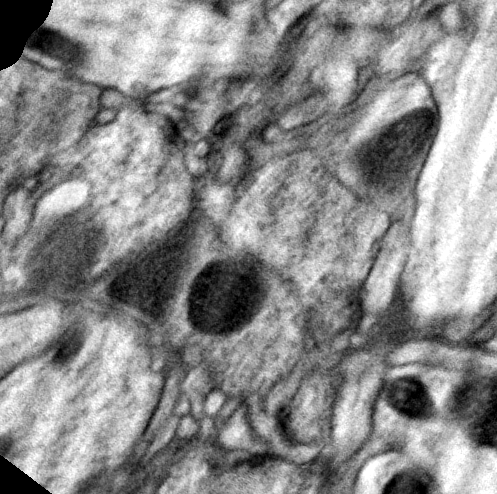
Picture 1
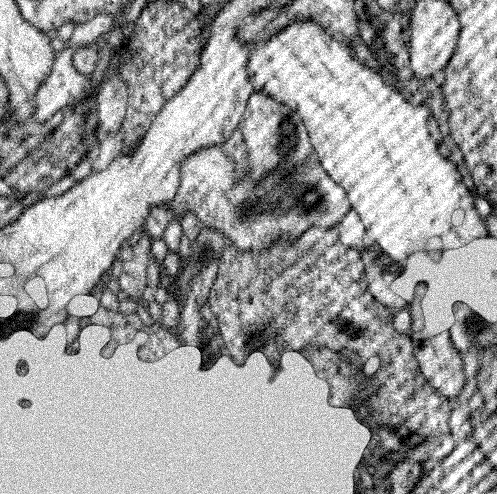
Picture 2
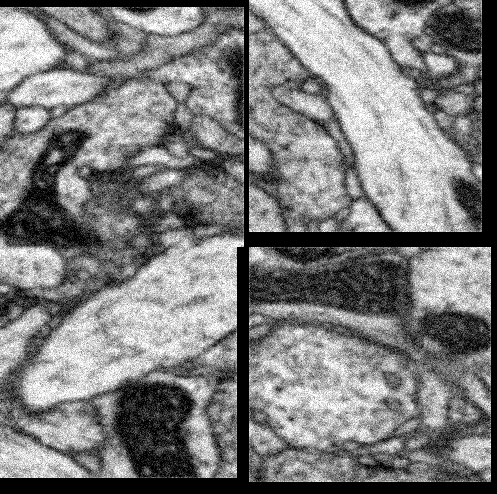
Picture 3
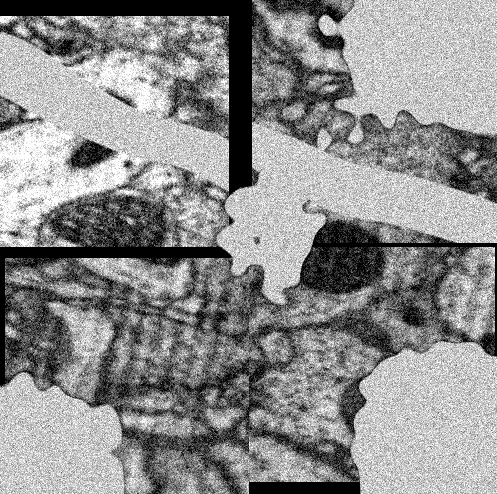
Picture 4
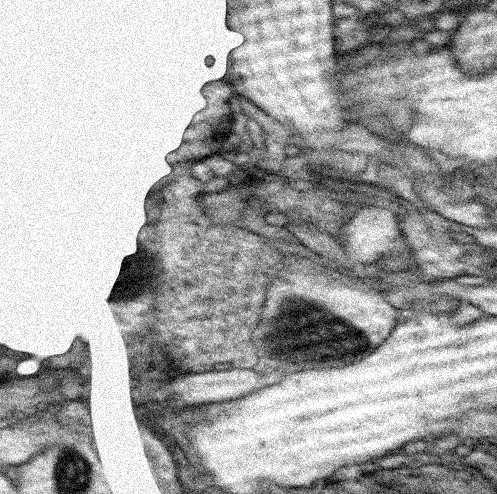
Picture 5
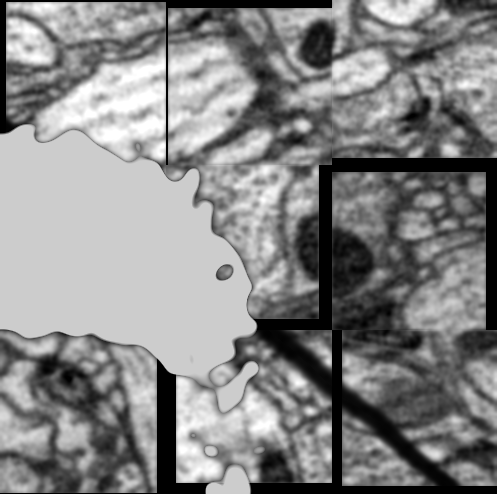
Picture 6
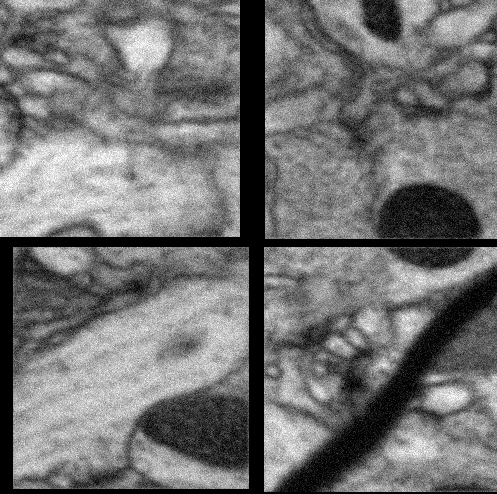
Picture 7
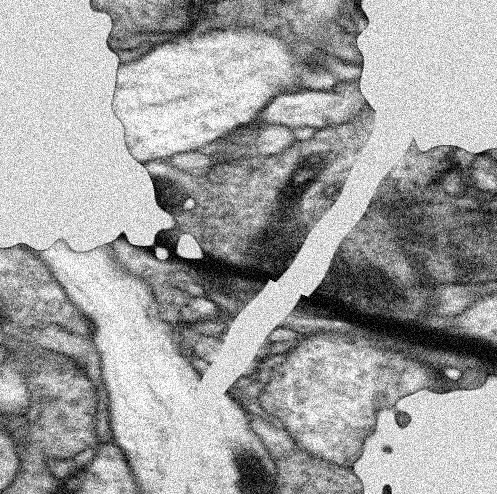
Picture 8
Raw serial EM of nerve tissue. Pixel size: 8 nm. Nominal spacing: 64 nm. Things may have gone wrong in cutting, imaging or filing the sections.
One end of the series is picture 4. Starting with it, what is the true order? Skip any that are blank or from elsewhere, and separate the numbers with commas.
4, 7, 5, 1, 6, 2, 8, 3

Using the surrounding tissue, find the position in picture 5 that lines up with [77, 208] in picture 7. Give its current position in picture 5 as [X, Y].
[471, 87]

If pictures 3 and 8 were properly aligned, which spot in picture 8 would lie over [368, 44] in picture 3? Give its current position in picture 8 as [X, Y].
[135, 284]

